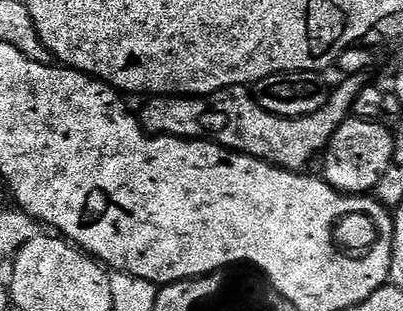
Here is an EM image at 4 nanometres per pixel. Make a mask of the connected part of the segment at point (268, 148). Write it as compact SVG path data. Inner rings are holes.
M368 73L342 77L342 82L332 87L326 106L305 118L275 116L262 108L246 87L231 86L228 90L217 90L204 96L150 97L146 101L149 103L139 110L139 121L150 136L208 140L228 150L238 150L241 154L269 162L272 166L301 172L316 154L318 157L324 151L334 132L350 117L355 96L370 85L369 77Z

